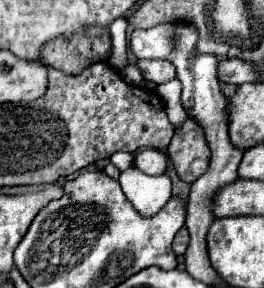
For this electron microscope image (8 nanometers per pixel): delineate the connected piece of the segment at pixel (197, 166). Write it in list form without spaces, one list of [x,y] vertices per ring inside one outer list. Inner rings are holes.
[[[187,116],[187,120],[177,128],[167,148],[167,156],[171,158],[179,178],[185,182],[197,180],[207,170],[211,148],[205,140],[203,128],[193,116]]]

